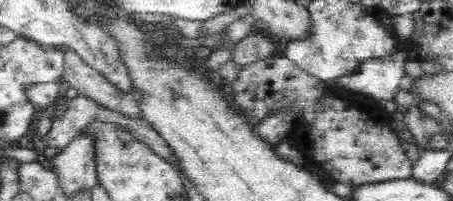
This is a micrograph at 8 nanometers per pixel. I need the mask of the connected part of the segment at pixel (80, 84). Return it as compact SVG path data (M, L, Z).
M74 50L63 52L63 81L91 100L95 100L107 109L117 109L129 117L140 118L136 94L118 94L111 82L104 79L98 70L91 68Z

